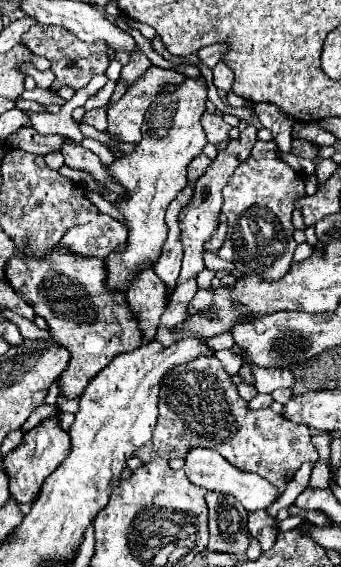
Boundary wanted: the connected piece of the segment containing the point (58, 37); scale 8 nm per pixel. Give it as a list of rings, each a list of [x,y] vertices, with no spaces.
[[[34,23],[24,35],[22,35],[22,43],[36,55],[46,57],[52,65],[50,71],[56,75],[54,83],[50,85],[52,91],[58,91],[60,87],[72,87],[72,89],[80,89],[84,85],[88,85],[88,81],[98,75],[104,73],[110,57],[108,57],[108,47],[104,41],[94,41],[94,43],[84,43],[80,39],[76,39],[70,31],[64,31],[62,27],[56,25],[40,25]]]

